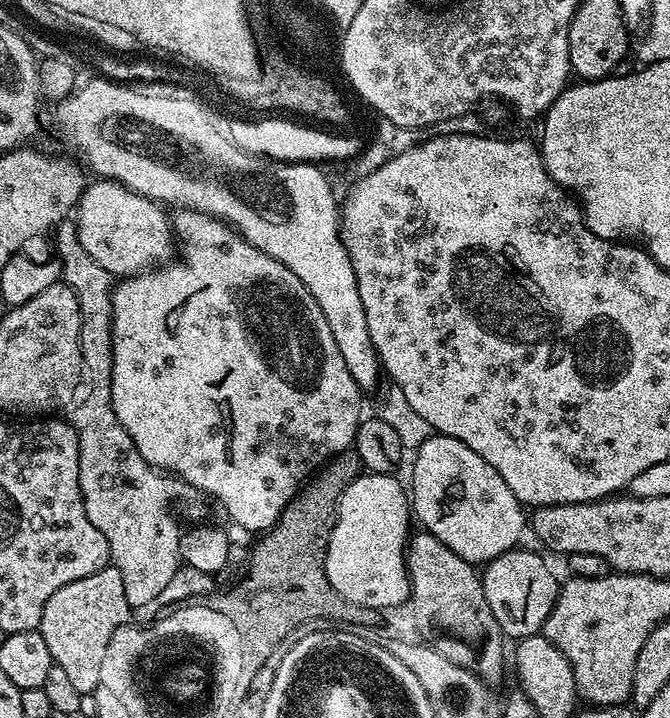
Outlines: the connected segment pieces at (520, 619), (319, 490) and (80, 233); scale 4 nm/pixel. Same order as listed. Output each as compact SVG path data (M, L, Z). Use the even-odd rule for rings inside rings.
M513 550L494 558L489 564L483 565L482 579L486 602L490 602L490 611L498 618L498 626L504 631L505 637L519 642L528 636L535 636L543 629L546 618L550 618L550 610L554 610L556 595L560 592L561 581L544 565L544 560L536 552L520 552Z
M355 449L332 456L297 492L276 524L255 541L242 580L230 590L218 590L205 597L215 610L229 619L234 626L234 637L240 628L288 628L294 634L300 624L316 618L332 618L352 628L376 628L381 624L383 611L359 606L338 594L330 585L324 566L340 496L346 485L362 474L363 468Z
M100 178L95 182L97 184L89 183L85 187L83 194L80 195L80 203L74 209L74 236L82 242L82 250L86 250L86 254L90 254L90 258L94 258L94 262L98 262L98 266L102 266L102 270L106 270L113 278L137 276L139 272L146 272L169 263L174 256L174 224L170 216L164 213L167 211L157 201L130 190L117 180Z

